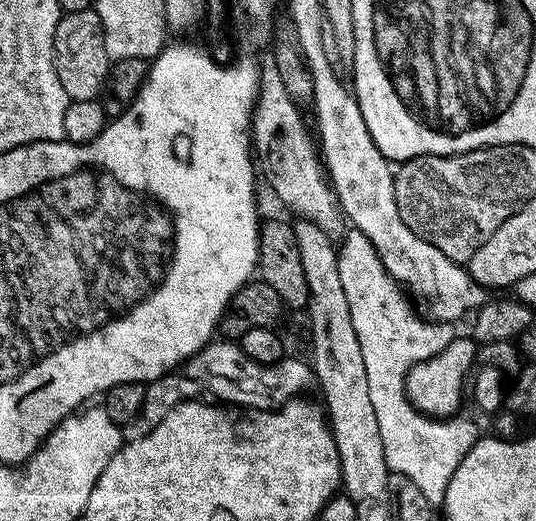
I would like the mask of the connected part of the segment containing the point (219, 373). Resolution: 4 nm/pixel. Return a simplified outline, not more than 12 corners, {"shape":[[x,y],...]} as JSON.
{"shape":[[232,339],[184,362],[219,402],[279,409],[314,381],[286,355],[259,365]]}

